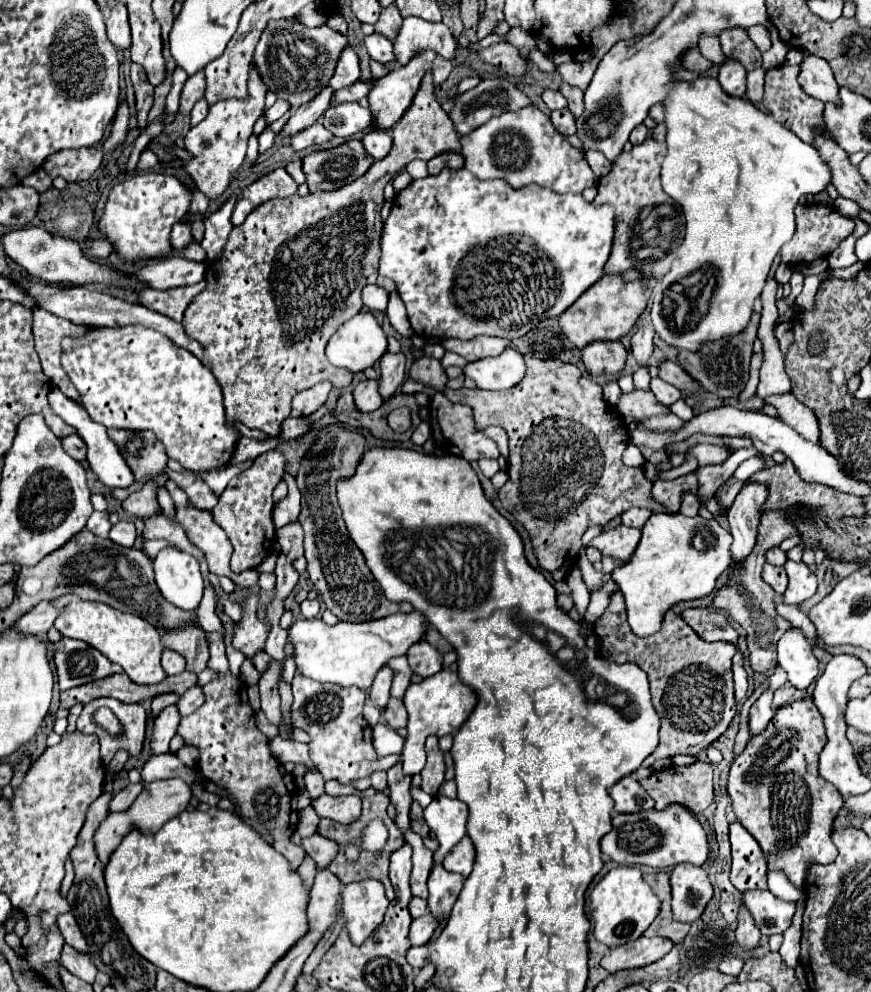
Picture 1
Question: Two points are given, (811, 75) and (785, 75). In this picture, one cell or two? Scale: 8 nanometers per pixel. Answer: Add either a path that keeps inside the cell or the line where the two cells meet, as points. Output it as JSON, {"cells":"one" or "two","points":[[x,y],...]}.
{"cells":"two","points":[[801,65],[798,82],[802,90],[825,105]]}

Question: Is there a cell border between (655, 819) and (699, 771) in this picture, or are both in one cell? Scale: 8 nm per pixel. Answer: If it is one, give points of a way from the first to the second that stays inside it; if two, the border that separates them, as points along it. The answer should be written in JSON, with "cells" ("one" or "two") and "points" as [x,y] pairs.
{"cells":"two","points":[[655,809],[665,810],[668,806],[679,804],[697,815]]}

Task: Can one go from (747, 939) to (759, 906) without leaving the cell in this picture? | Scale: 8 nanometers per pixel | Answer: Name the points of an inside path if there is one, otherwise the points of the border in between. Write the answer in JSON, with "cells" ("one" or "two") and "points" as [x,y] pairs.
{"cells":"two","points":[[742,904],[746,905],[746,908],[752,913],[756,926],[758,926],[760,932],[763,935]]}

